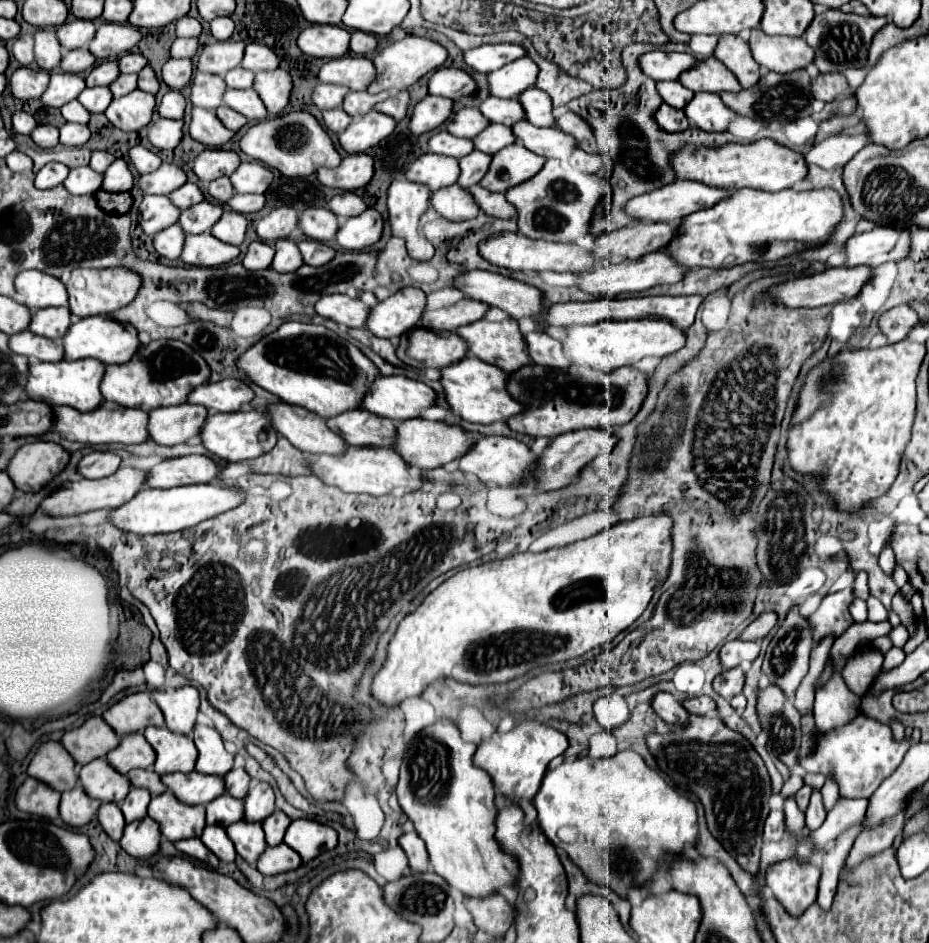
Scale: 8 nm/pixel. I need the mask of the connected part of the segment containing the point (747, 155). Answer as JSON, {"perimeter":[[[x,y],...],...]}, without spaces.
{"perimeter":[[[760,139],[754,143],[724,143],[720,147],[686,143],[670,153],[668,163],[676,179],[700,181],[720,189],[752,187],[762,191],[782,191],[794,187],[794,183],[802,181],[806,175],[804,157],[772,139]]]}

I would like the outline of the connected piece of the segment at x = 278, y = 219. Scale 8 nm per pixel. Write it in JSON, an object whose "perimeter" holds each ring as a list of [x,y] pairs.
{"perimeter":[[[278,207],[272,209],[268,215],[264,215],[258,225],[256,233],[260,241],[276,241],[282,237],[288,237],[290,231],[298,225],[298,215],[292,207]]]}

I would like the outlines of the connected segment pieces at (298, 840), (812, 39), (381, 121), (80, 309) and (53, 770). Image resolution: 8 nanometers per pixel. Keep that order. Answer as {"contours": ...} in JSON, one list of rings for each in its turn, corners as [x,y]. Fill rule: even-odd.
{"contours":[[[[294,819],[284,835],[284,843],[290,845],[302,861],[314,859],[324,849],[334,849],[338,843],[338,835],[332,827],[322,825],[312,819]]],[[[826,9],[824,13],[818,13],[810,27],[806,29],[806,43],[814,49],[814,65],[820,69],[820,73],[832,73],[832,71],[846,71],[846,69],[856,69],[866,63],[868,57],[868,47],[872,41],[872,35],[884,27],[888,19],[876,17],[876,15],[856,15],[856,13],[844,13],[840,9]]],[[[370,111],[362,119],[354,119],[340,135],[338,141],[348,153],[364,153],[366,149],[378,145],[396,127],[396,121],[384,113]]],[[[124,267],[114,269],[74,269],[70,279],[66,281],[68,291],[68,307],[76,317],[90,317],[90,315],[108,315],[124,305],[128,305],[136,291],[140,289],[140,277]]],[[[46,741],[36,749],[28,765],[28,775],[60,793],[76,787],[78,783],[76,763],[58,741]]]]}

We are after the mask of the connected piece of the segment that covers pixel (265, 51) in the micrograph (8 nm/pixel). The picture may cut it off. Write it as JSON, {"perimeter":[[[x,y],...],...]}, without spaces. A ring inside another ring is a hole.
{"perimeter":[[[248,43],[242,59],[242,67],[250,71],[270,71],[278,67],[278,57],[272,49],[258,45],[258,43]]]}

